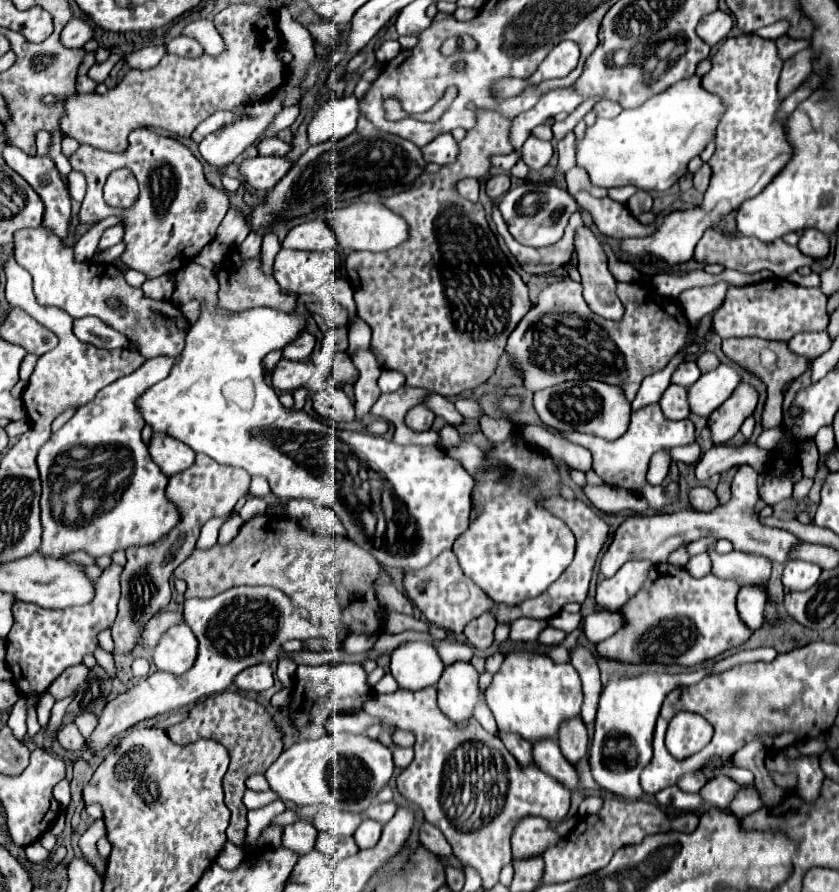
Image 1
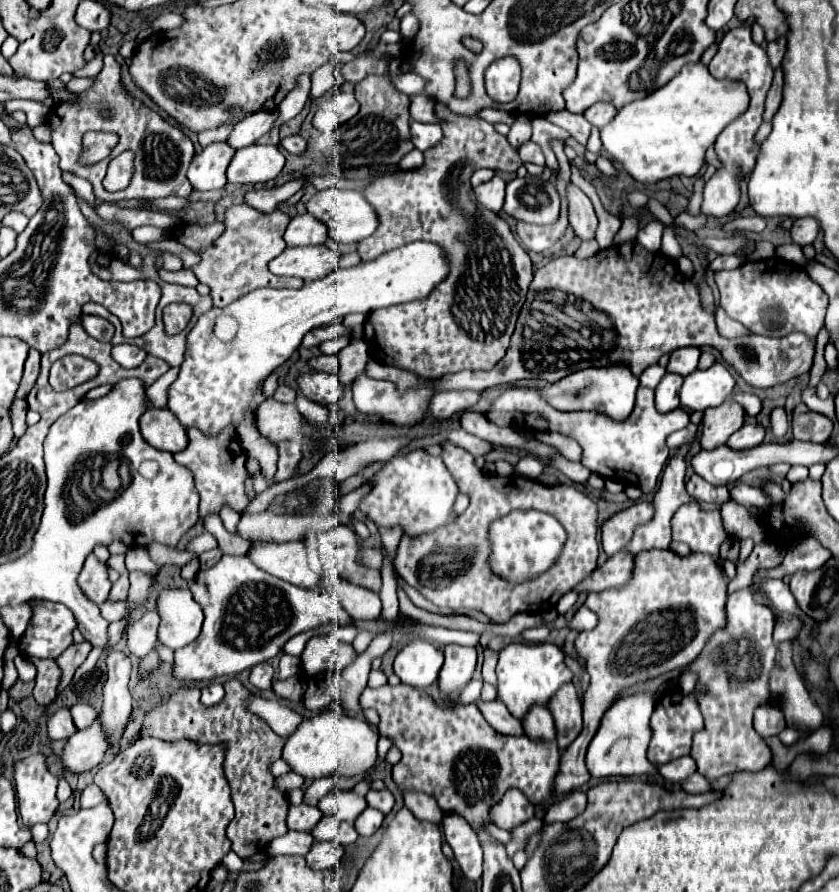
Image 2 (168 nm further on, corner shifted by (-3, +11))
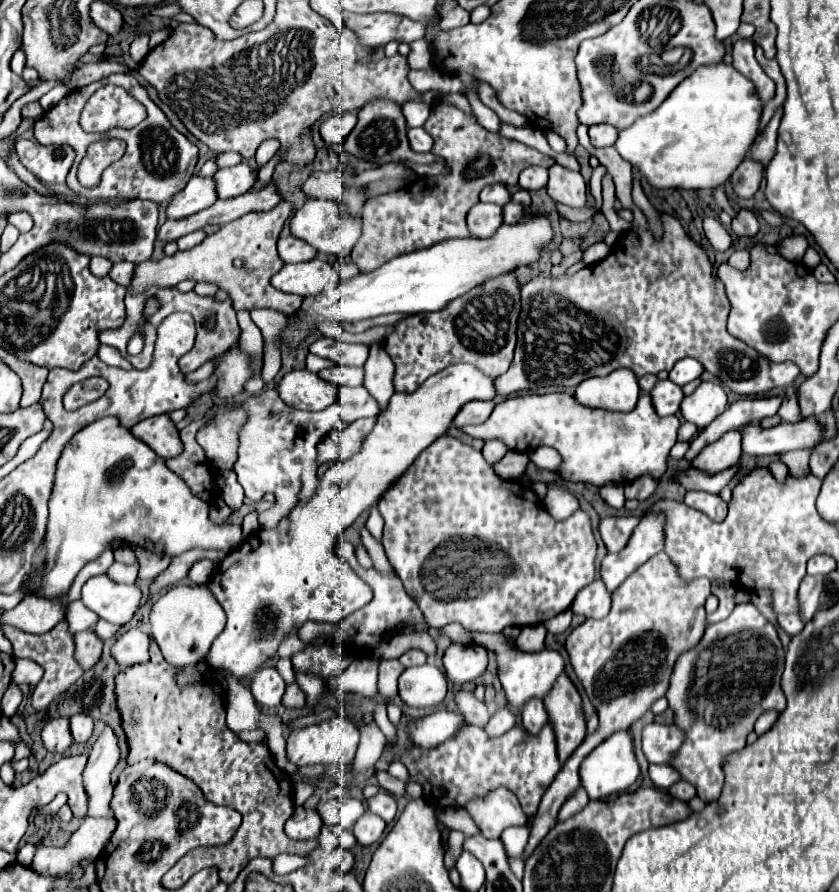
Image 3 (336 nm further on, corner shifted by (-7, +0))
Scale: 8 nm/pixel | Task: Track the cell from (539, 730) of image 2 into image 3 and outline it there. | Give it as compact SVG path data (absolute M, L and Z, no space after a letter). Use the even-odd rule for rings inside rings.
M530 700L522 708L522 720L524 720L524 728L528 734L532 736L538 734L548 724L548 714L546 714L542 700Z

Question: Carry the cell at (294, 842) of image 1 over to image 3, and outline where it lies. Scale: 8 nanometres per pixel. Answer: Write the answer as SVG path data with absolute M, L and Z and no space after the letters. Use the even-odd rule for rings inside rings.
M298 806L292 818L286 822L286 834L294 840L312 840L318 838L322 828L322 818L316 810L306 810Z

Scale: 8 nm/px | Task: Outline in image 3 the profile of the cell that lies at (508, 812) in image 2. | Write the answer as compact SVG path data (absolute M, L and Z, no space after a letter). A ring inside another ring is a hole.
M498 788L484 796L484 800L476 800L476 804L468 806L468 812L486 838L500 838L506 828L528 822L518 798L508 788Z

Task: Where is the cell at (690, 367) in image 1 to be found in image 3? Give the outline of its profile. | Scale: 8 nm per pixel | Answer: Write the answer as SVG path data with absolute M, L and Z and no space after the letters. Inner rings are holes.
M684 358L678 364L674 364L674 368L670 370L670 380L676 382L678 386L686 386L688 382L700 378L702 372L704 372L704 366L698 360Z

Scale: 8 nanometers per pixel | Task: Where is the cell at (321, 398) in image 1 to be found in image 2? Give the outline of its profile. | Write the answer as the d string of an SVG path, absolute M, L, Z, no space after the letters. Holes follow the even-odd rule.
M302 373L296 377L298 389L300 393L310 399L316 401L320 405L334 405L340 403L342 399L342 383L338 381L336 375L328 375L328 373Z

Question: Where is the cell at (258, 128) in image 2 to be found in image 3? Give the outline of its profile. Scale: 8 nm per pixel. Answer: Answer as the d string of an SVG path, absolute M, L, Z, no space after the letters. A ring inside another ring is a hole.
M224 152L224 154L220 154L218 158L216 158L216 164L218 164L218 168L222 168L222 166L234 166L234 164L238 164L238 162L242 162L244 158L242 158L242 154L238 154L238 152Z

